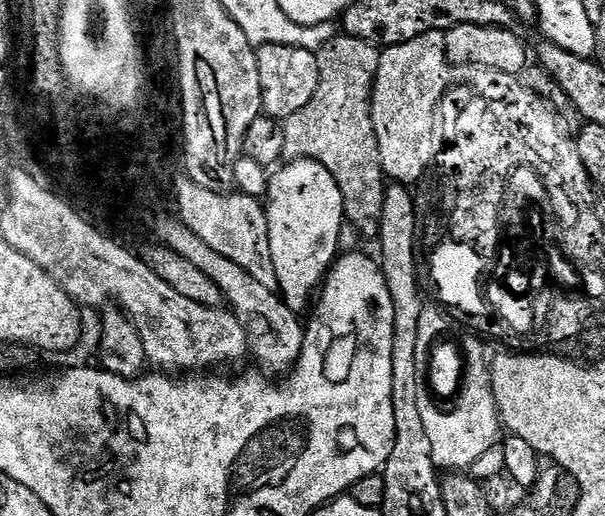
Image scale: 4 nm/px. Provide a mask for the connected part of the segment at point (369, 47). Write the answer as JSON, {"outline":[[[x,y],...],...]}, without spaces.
{"outline":[[[334,35],[331,40],[323,42],[321,48],[316,50],[319,87],[315,87],[311,103],[307,103],[303,111],[295,111],[295,115],[286,117],[283,121],[284,160],[318,161],[320,165],[327,167],[343,195],[343,207],[348,224],[356,226],[361,231],[371,228],[372,225],[374,228],[378,224],[387,188],[381,169],[379,141],[373,133],[372,123],[373,85],[377,81],[381,54],[382,50],[378,46],[354,37]]]}

